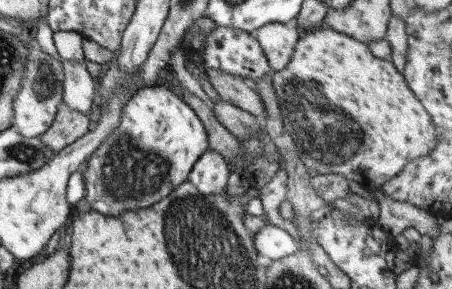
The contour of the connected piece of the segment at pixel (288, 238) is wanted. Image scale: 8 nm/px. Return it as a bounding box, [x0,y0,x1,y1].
[251,225,297,261]

